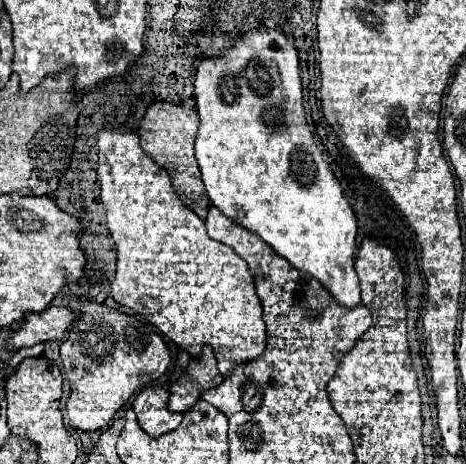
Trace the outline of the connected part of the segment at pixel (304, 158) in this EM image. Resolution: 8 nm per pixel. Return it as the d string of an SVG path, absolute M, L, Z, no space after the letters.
M269 27L247 31L227 53L203 59L195 75L195 107L201 119L195 159L207 195L223 215L261 235L279 257L285 257L297 271L315 277L339 305L353 309L361 303L359 279L353 269L357 219L305 121L299 73L297 49L281 29Z

